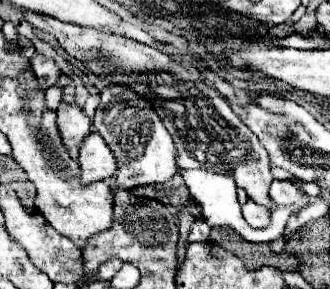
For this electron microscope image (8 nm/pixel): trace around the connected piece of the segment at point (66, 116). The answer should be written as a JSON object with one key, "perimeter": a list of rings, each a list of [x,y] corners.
{"perimeter":[[[63,103],[57,109],[57,125],[63,135],[63,143],[69,149],[69,155],[77,159],[79,155],[79,145],[91,135],[91,119],[89,115],[73,103]]]}

